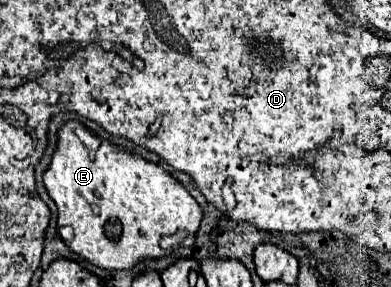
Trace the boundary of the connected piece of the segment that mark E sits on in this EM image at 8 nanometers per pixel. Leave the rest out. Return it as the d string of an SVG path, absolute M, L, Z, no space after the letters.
M69 121L59 129L59 141L49 169L45 171L45 187L49 197L55 201L59 217L57 225L71 225L75 231L75 239L69 243L69 249L75 251L85 261L93 263L99 269L107 271L123 271L131 269L147 259L161 259L161 239L165 235L173 235L177 231L185 231L195 237L201 225L201 207L197 201L183 189L165 169L155 163L145 161L135 153L125 153L123 149L111 145L109 141L101 141L99 149L91 153L75 135L79 121Z

